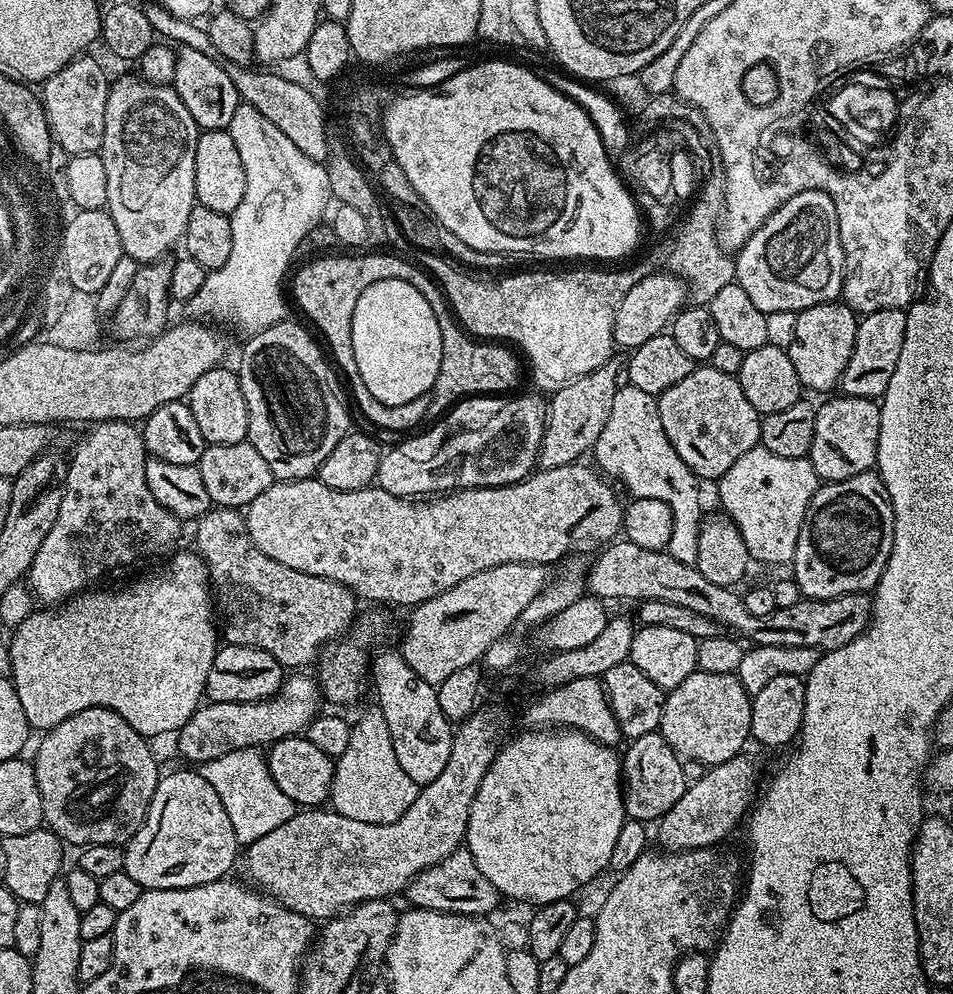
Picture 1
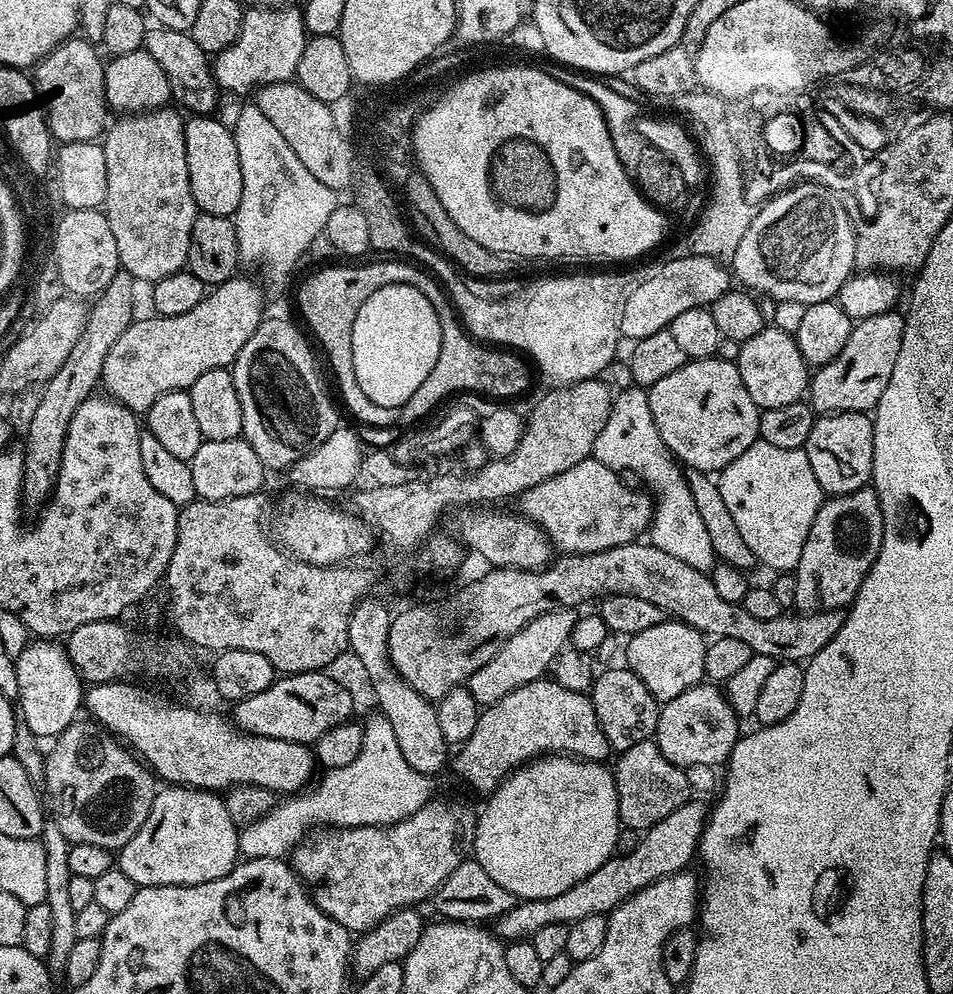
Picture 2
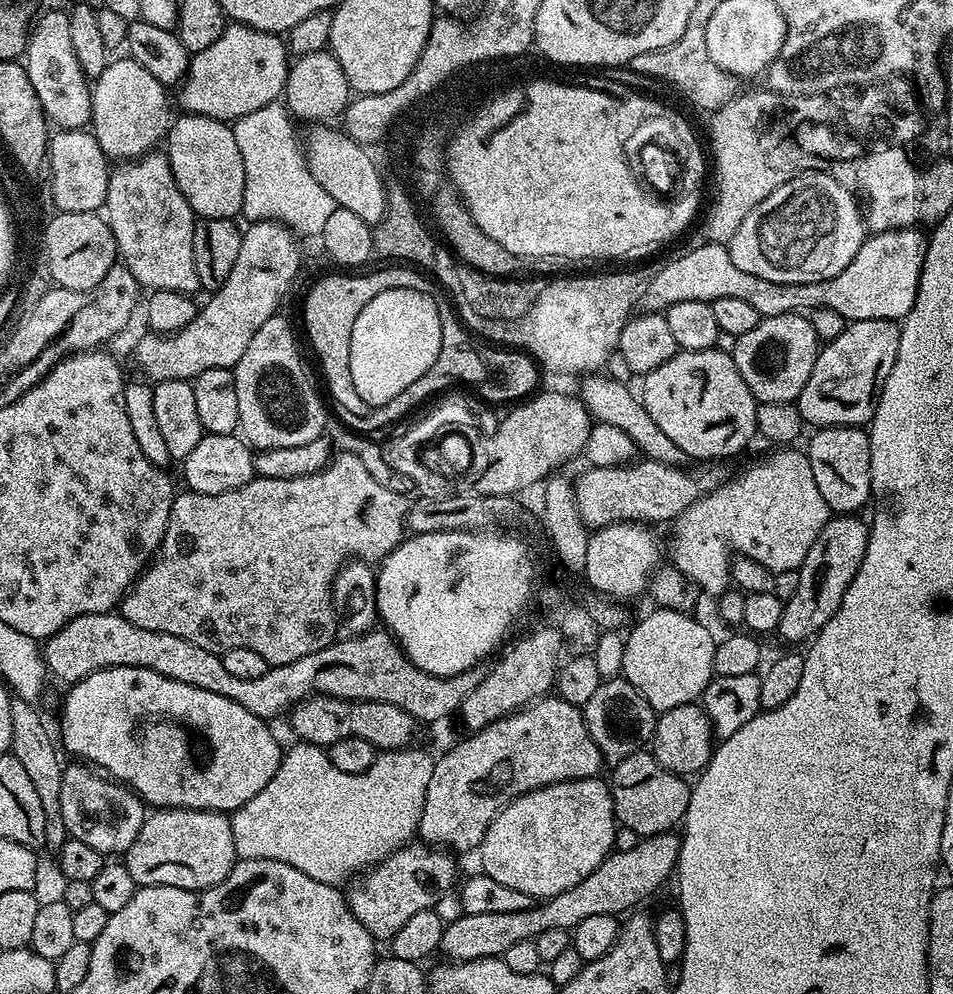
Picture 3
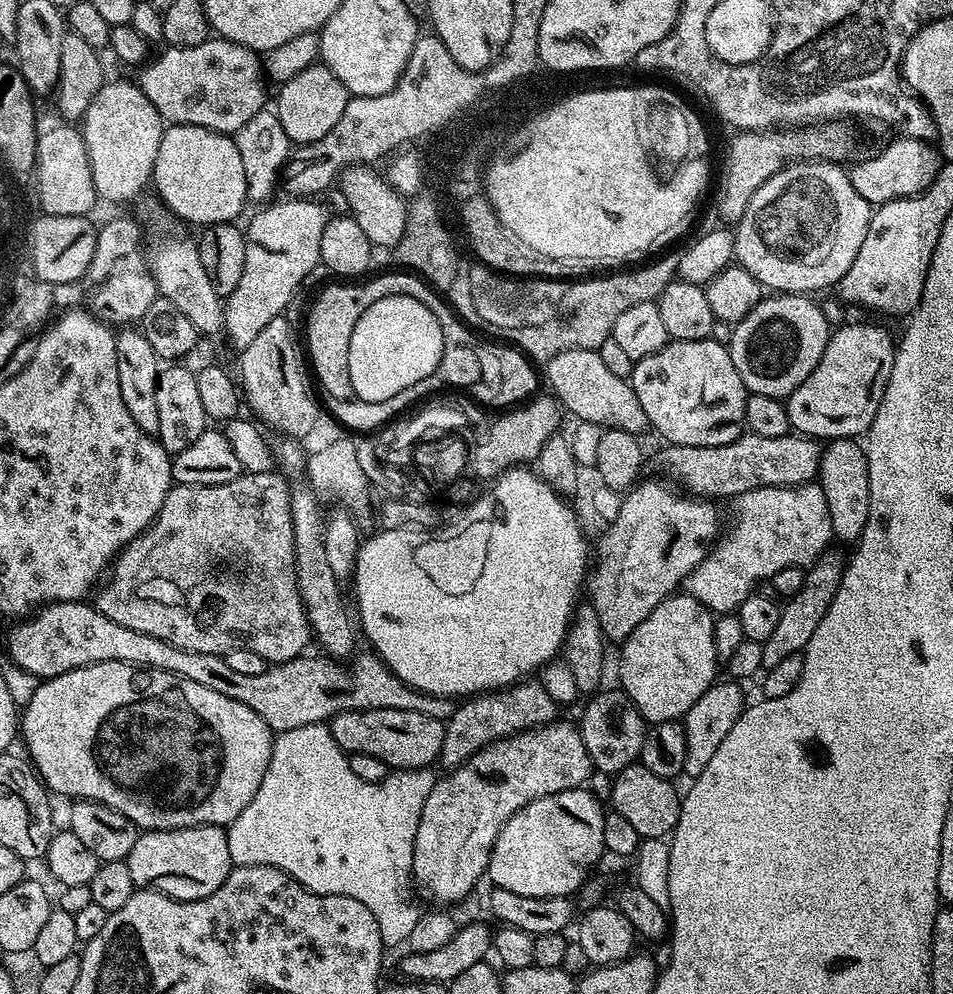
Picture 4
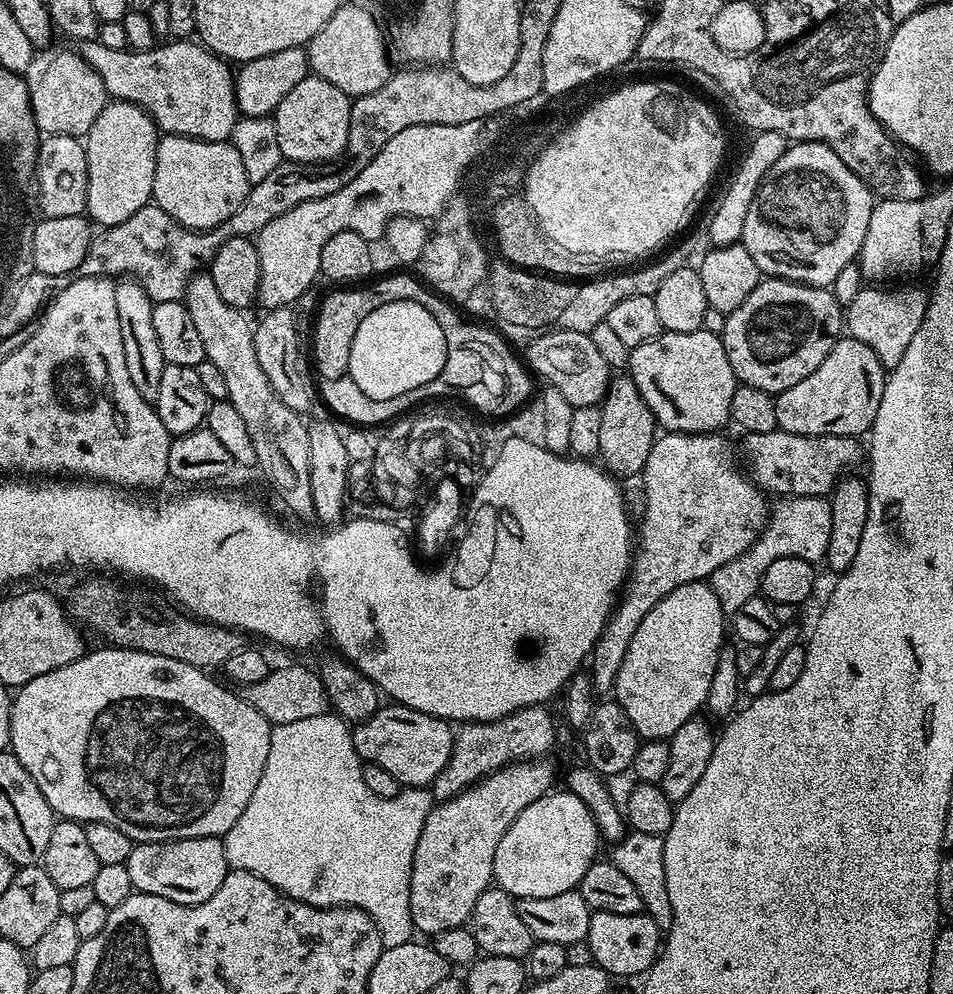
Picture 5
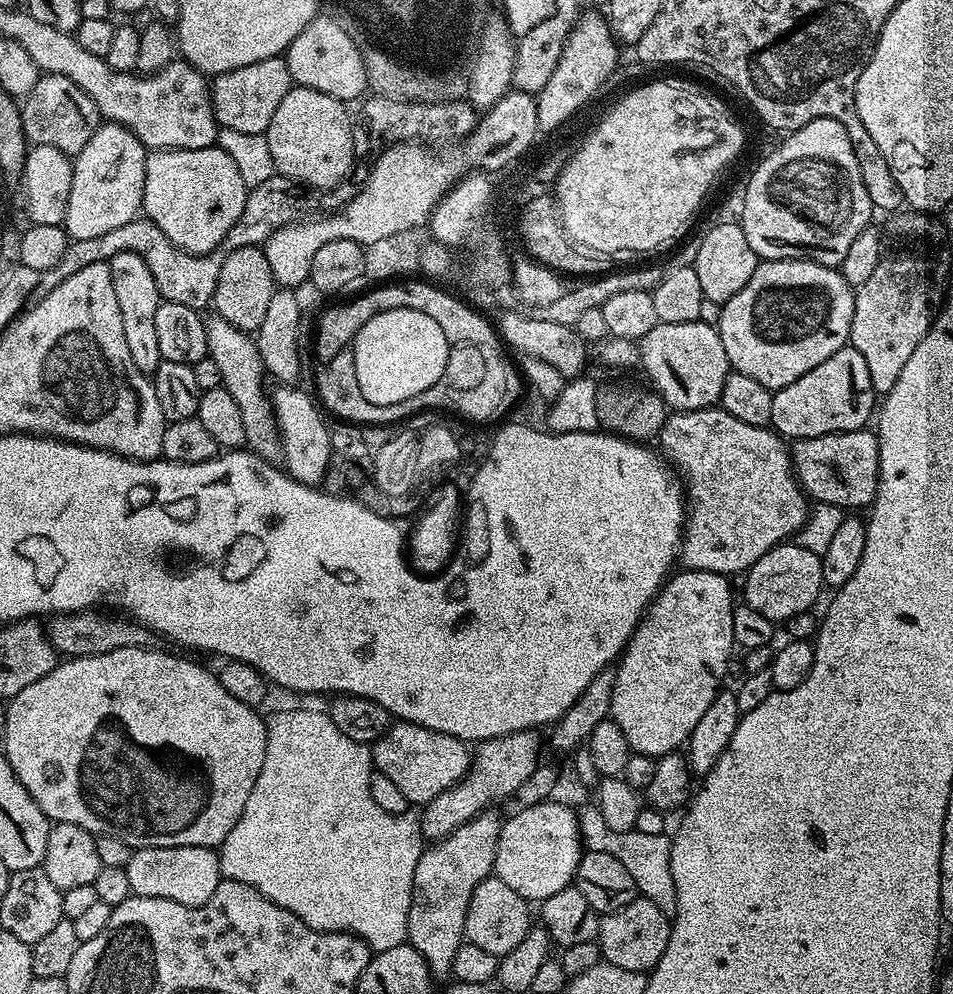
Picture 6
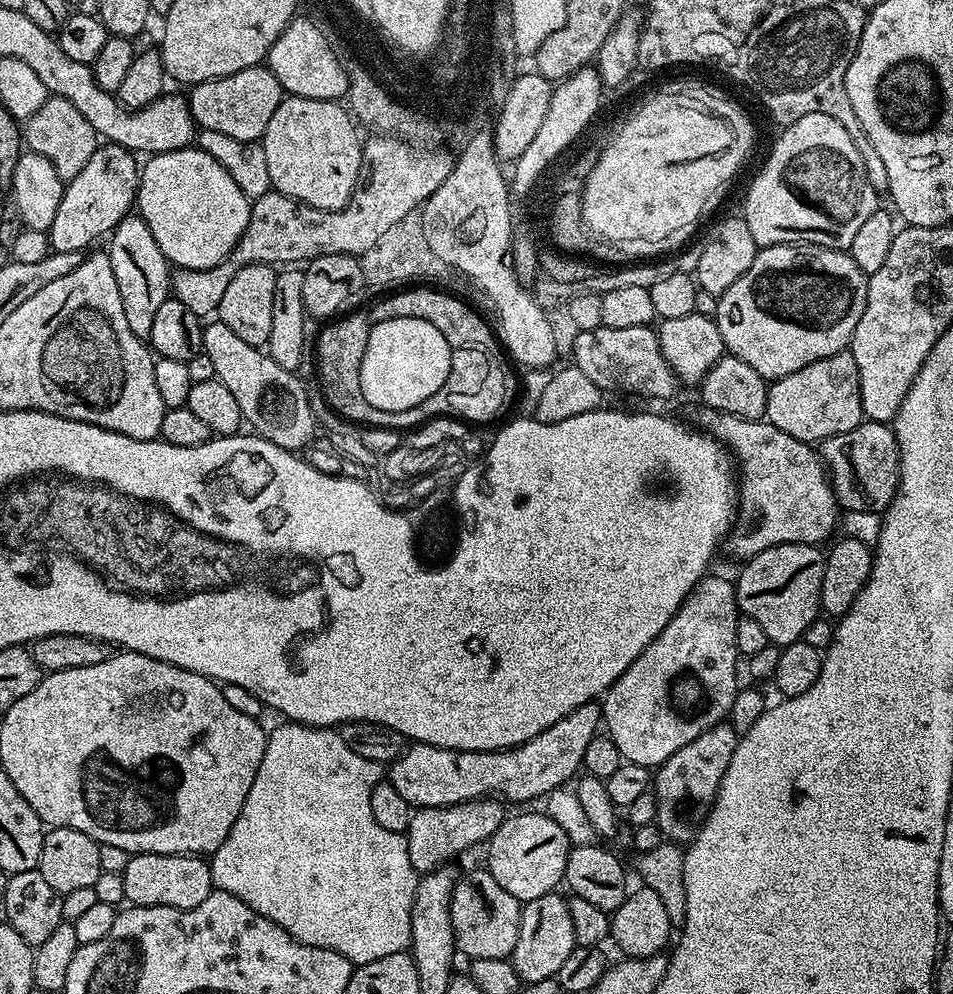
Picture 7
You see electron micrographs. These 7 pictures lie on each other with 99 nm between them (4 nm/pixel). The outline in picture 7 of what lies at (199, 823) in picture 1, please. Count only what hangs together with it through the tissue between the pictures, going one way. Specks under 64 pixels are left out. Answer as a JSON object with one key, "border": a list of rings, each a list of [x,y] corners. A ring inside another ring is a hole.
{"border":[[[138,852],[129,855],[126,870],[122,874],[126,885],[125,901],[138,908],[170,906],[171,908],[193,908],[214,891],[212,865],[203,855],[150,854]]]}

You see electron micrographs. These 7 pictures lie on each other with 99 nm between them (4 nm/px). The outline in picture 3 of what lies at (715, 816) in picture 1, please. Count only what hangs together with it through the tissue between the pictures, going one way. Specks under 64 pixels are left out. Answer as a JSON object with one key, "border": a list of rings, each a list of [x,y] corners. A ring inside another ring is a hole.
{"border":[[[675,831],[663,832],[657,836],[646,836],[640,838],[637,845],[632,850],[613,851],[597,868],[578,886],[570,890],[562,890],[562,894],[549,896],[543,902],[533,903],[531,908],[525,912],[511,912],[510,914],[460,914],[457,920],[449,919],[444,926],[442,942],[439,951],[445,952],[447,959],[452,962],[461,960],[481,960],[487,956],[503,957],[510,946],[518,946],[518,942],[527,940],[535,942],[538,934],[543,934],[546,930],[558,930],[559,928],[573,929],[582,922],[582,918],[590,918],[593,914],[610,914],[619,917],[620,912],[628,914],[643,902],[647,896],[652,896],[664,883],[673,879],[676,871],[676,863],[680,857],[680,836]]]}

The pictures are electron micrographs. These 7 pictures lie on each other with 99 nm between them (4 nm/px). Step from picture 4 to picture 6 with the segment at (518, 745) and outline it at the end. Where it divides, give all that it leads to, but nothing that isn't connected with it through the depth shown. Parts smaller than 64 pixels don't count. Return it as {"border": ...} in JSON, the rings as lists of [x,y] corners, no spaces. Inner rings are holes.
{"border":[[[496,810],[479,812],[473,820],[458,826],[443,840],[435,841],[425,847],[418,858],[418,866],[414,866],[414,886],[412,887],[412,905],[408,919],[407,943],[411,944],[428,964],[434,974],[451,973],[452,959],[458,954],[458,946],[465,943],[464,927],[466,926],[466,910],[470,906],[470,898],[478,886],[488,876],[493,875],[496,867],[496,841],[500,839],[502,816]]]}

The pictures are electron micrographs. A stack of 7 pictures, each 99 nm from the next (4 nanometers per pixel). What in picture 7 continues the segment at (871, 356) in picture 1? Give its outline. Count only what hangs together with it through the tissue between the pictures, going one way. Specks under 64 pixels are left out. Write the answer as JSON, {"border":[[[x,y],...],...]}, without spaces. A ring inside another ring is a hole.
{"border":[[[845,350],[830,358],[810,362],[810,366],[802,366],[802,370],[786,374],[786,378],[771,381],[764,414],[768,423],[778,426],[778,430],[786,430],[786,434],[809,442],[854,430],[854,426],[865,419],[858,362],[854,362],[851,351]]]}

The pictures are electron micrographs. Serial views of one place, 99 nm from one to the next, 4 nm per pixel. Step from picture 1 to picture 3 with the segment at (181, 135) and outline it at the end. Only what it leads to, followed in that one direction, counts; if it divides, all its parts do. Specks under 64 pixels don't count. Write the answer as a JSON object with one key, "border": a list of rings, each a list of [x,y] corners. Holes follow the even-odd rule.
{"border":[[[163,151],[145,152],[143,156],[120,162],[108,173],[108,189],[103,211],[116,239],[119,259],[134,274],[144,290],[174,290],[196,294],[201,291],[198,270],[194,270],[194,226],[198,219],[192,207],[182,198],[182,190],[174,182],[172,167]]]}

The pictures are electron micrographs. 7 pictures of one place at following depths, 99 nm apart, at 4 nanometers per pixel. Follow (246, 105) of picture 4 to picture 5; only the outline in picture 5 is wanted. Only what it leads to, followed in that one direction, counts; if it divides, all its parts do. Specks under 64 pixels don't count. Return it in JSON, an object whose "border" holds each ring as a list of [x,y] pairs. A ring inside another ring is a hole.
{"border":[[[176,38],[171,42],[173,44],[161,43],[145,52],[134,52],[128,48],[106,50],[106,46],[102,46],[99,39],[94,39],[83,41],[78,51],[80,57],[102,78],[112,100],[128,100],[131,104],[137,104],[156,121],[157,129],[161,133],[189,136],[195,140],[228,140],[238,119],[236,81],[229,61],[220,59],[203,44],[188,38]]]}

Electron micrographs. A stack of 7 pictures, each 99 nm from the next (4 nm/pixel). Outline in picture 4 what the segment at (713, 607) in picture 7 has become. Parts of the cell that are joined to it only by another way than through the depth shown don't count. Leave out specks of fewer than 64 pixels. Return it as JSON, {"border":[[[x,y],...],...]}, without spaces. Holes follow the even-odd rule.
{"border":[[[673,594],[667,596],[654,610],[650,610],[650,618],[646,618],[619,645],[620,648],[620,684],[619,687],[628,695],[628,700],[639,710],[642,718],[649,725],[679,721],[706,694],[711,684],[717,683],[716,664],[718,657],[714,646],[714,616],[693,596]]]}

